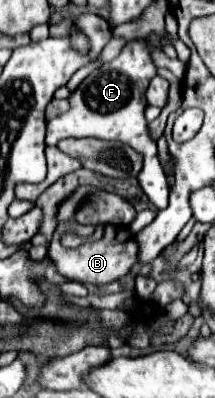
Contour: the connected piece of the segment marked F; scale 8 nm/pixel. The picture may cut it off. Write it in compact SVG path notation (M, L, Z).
M143 38L131 40L123 46L121 54L99 70L91 72L77 90L69 96L69 110L47 122L49 146L55 146L63 138L99 138L99 140L117 140L133 146L133 150L143 154L143 167L137 180L155 208L163 210L169 198L169 184L163 174L161 162L157 158L157 144L151 136L149 122L145 120L145 90L149 80L155 76L155 64L151 60L149 48Z

